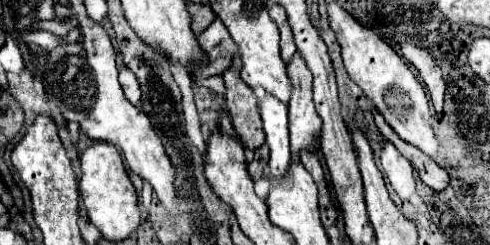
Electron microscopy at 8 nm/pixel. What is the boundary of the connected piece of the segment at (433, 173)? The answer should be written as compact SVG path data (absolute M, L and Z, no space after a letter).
M375 113L375 123L377 123L379 131L383 133L383 137L389 139L389 141L397 147L397 151L399 151L405 159L411 161L413 169L417 171L417 175L421 177L421 181L423 181L425 185L429 185L429 187L435 189L435 191L443 191L443 189L449 185L449 175L447 175L447 171L445 171L443 167L439 167L431 157L427 157L427 155L425 155L423 151L419 151L417 147L405 143L405 141L385 123L385 119L383 119L381 113Z

